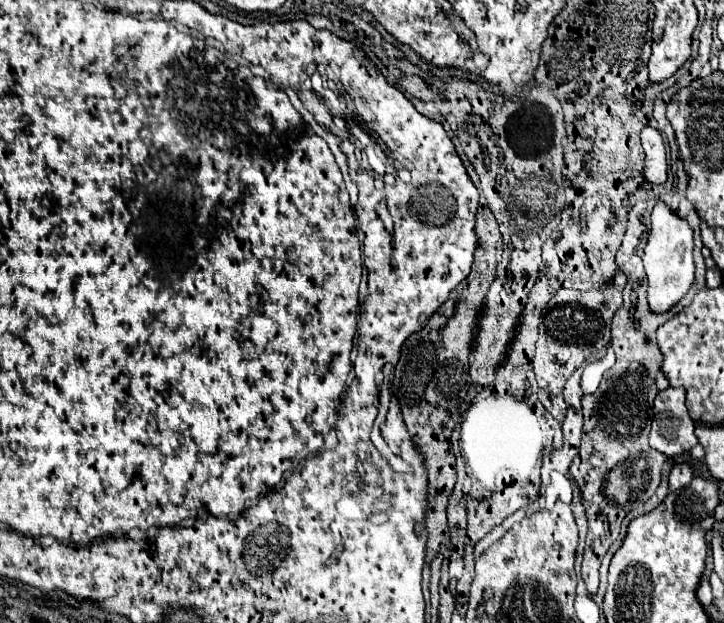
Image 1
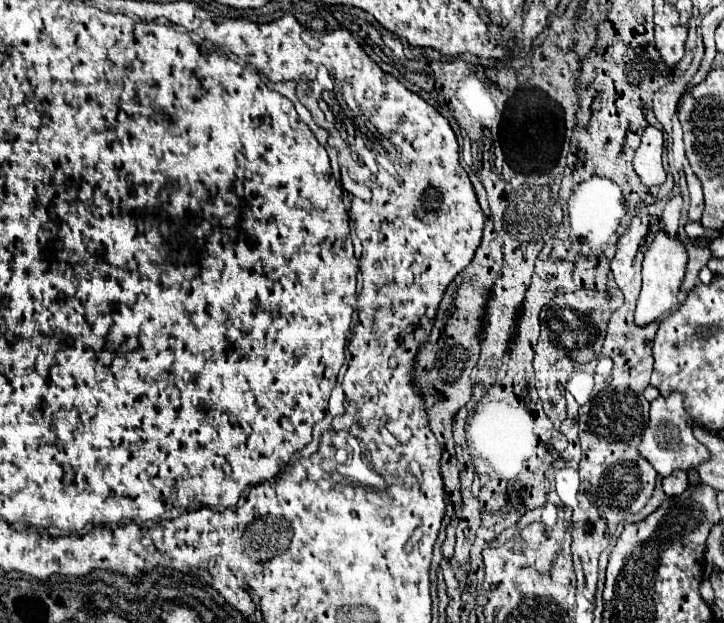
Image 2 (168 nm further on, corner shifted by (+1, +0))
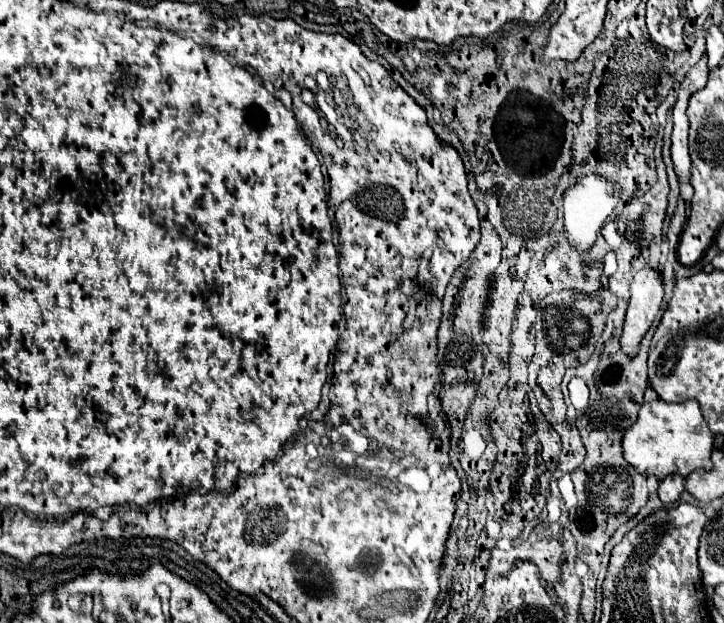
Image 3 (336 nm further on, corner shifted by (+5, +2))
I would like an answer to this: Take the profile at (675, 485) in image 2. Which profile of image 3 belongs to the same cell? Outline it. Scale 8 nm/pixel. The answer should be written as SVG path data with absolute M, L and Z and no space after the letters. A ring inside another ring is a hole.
M670 475L670 477L666 477L666 479L660 481L658 495L660 495L662 503L674 503L674 501L678 501L680 493L684 491L682 481L684 481L684 477L674 477L674 475Z

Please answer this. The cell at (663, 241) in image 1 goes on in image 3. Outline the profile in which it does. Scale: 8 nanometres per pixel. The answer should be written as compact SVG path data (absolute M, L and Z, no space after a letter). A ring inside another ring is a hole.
M650 265L640 269L632 281L632 297L628 303L624 331L622 331L622 349L630 357L638 351L638 341L652 325L656 313L660 311L660 303L664 297L664 281L662 273Z

